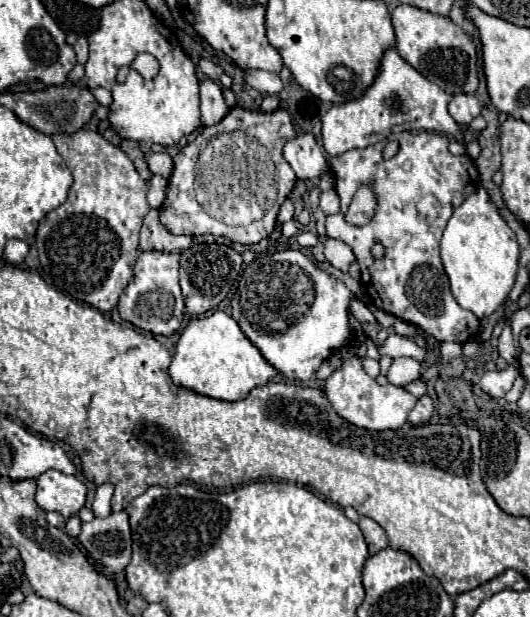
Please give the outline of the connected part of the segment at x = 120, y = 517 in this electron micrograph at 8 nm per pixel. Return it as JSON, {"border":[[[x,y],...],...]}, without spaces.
{"border":[[[125,510],[111,512],[107,518],[93,518],[81,526],[81,544],[87,548],[91,558],[103,564],[111,574],[125,570],[131,562],[131,530],[129,516]]]}

